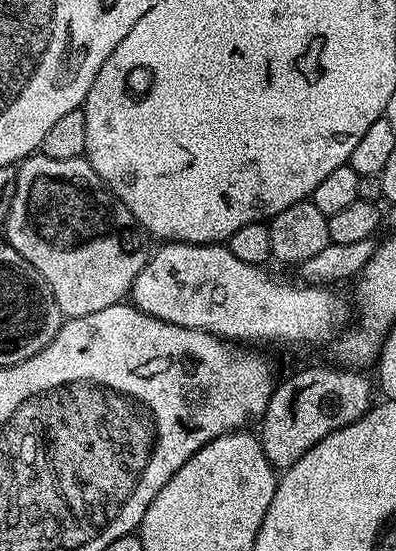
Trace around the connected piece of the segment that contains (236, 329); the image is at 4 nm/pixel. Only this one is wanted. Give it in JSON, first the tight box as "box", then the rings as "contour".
{"box":[130,242,350,346],"contour":[[[164,242],[161,250],[149,257],[148,263],[138,272],[138,276],[132,285],[130,295],[131,305],[144,314],[154,316],[158,320],[166,320],[170,324],[178,324],[187,330],[201,330],[207,334],[213,334],[219,338],[225,339],[233,344],[252,344],[248,342],[277,342],[280,346],[316,346],[319,342],[329,343],[337,337],[341,328],[347,327],[348,314],[350,318],[350,302],[344,298],[339,298],[335,294],[336,290],[327,286],[309,286],[301,284],[299,281],[287,282],[284,278],[279,278],[276,274],[271,274],[268,268],[264,266],[255,266],[254,264],[242,264],[234,252],[228,250],[224,244],[190,244],[189,242]]]}

